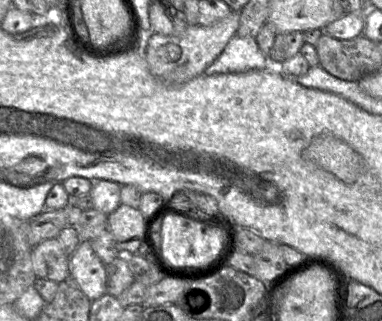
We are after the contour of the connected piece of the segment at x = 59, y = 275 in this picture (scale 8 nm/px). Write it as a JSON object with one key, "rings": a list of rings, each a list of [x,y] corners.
{"rings":[[[59,238],[48,239],[35,246],[31,259],[37,278],[60,283],[70,276],[70,256]]]}

